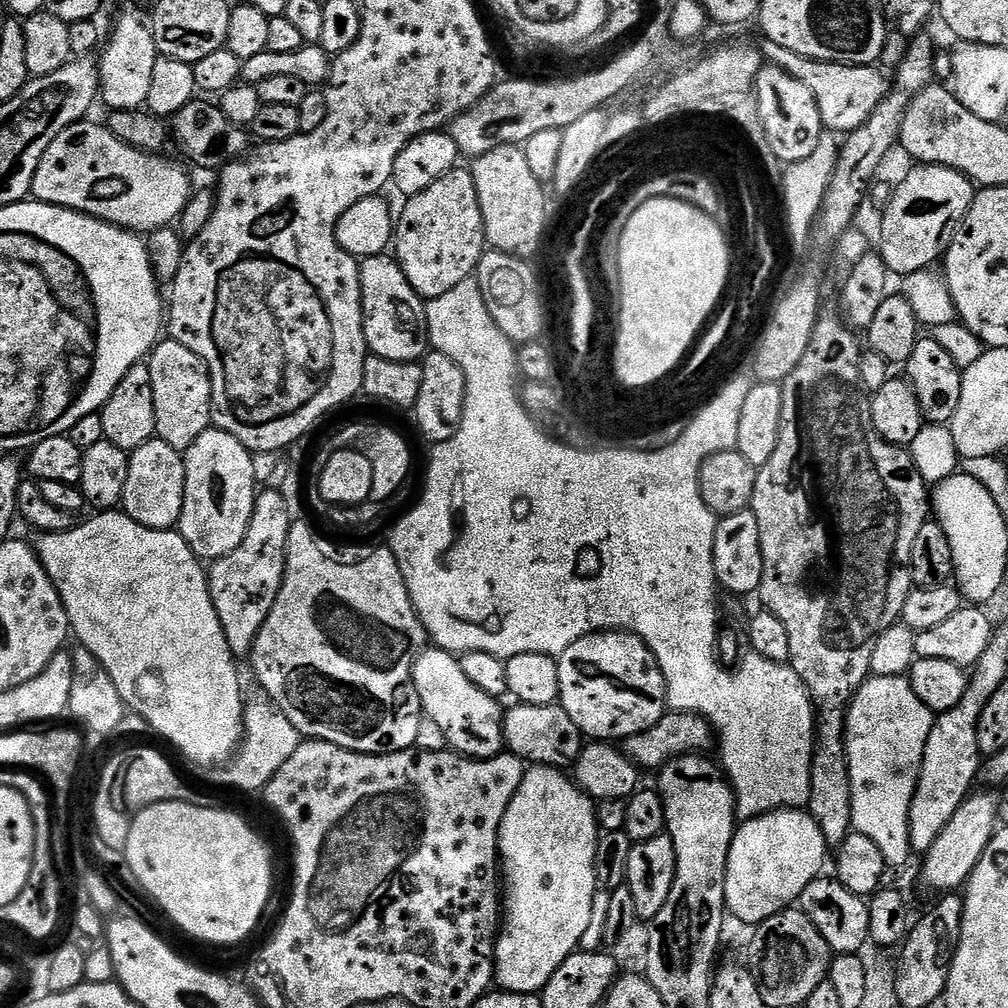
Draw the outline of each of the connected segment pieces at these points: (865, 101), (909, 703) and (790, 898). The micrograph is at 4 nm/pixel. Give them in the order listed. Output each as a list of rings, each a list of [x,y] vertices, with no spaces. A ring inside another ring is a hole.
[[[765,39],[762,44],[764,59],[771,67],[786,70],[802,86],[810,89],[816,96],[818,114],[822,118],[825,129],[832,134],[851,134],[865,124],[874,114],[878,105],[884,101],[890,87],[889,81],[879,72],[879,67],[866,64],[835,64],[825,60],[806,58],[802,54],[794,54],[794,50],[786,50],[786,46],[778,46],[778,42]]]
[[[869,675],[848,705],[844,739],[848,742],[852,783],[852,826],[874,841],[892,870],[906,867],[908,859],[914,856],[910,842],[910,806],[916,793],[916,779],[920,776],[920,763],[926,750],[926,738],[930,738],[933,719],[934,713],[925,706],[922,698],[918,698],[918,694],[914,694],[914,686],[907,675]]]
[[[782,808],[779,812],[767,812],[764,816],[756,816],[752,820],[745,820],[737,827],[735,834],[732,836],[732,845],[730,846],[730,854],[728,855],[728,861],[726,862],[726,878],[724,879],[724,907],[727,915],[732,916],[736,920],[741,920],[744,924],[749,926],[755,926],[766,922],[770,918],[774,918],[774,914],[791,909],[793,905],[797,903],[802,894],[802,890],[806,890],[806,886],[810,886],[810,882],[814,882],[821,875],[820,872],[824,868],[824,859],[830,856],[830,849],[826,841],[824,841],[824,835],[822,830],[818,830],[818,822],[814,822],[814,818],[807,810],[801,810],[799,808]]]

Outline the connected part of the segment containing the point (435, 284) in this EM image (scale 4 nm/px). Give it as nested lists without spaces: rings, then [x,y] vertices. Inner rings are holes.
[[[467,167],[452,168],[434,186],[426,186],[422,194],[414,194],[403,201],[404,209],[399,209],[398,219],[394,224],[394,255],[400,264],[402,274],[406,274],[406,282],[414,286],[420,299],[427,302],[434,298],[442,298],[458,286],[458,282],[469,279],[475,273],[486,251],[484,239],[484,223],[482,210],[478,206],[478,190],[474,190],[474,178]]]

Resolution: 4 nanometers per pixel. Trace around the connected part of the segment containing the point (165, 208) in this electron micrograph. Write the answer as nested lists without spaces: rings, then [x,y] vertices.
[[[85,122],[71,124],[54,142],[50,150],[42,154],[38,170],[34,174],[31,195],[41,204],[57,204],[59,208],[72,208],[75,212],[85,212],[88,216],[97,216],[107,224],[116,224],[127,228],[129,232],[147,234],[175,225],[179,221],[188,197],[194,191],[194,185],[188,181],[188,172],[172,160],[163,160],[163,155],[149,154],[120,141],[105,126],[90,125]]]

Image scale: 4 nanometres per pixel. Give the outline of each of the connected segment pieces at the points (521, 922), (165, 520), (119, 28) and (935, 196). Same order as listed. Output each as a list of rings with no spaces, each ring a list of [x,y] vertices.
[[[529,767],[502,818],[500,863],[506,891],[502,896],[502,927],[496,937],[494,980],[506,992],[536,994],[544,989],[554,970],[579,949],[582,934],[590,923],[590,910],[598,891],[594,854],[602,833],[596,823],[597,805],[564,776],[567,775],[559,768]]]
[[[153,438],[129,455],[122,511],[147,528],[172,530],[180,522],[185,490],[186,470],[182,453],[174,450],[174,446]]]
[[[132,12],[118,17],[116,25],[112,28],[112,37],[109,40],[107,37],[98,56],[99,99],[104,101],[107,107],[112,110],[134,111],[143,109],[150,98],[150,81],[154,79],[156,59],[158,59],[158,53],[151,27],[145,21],[143,24]]]
[[[917,163],[907,174],[906,180],[894,189],[892,201],[888,204],[888,208],[882,212],[884,221],[880,224],[878,251],[880,257],[886,262],[889,273],[896,275],[897,272],[897,277],[903,278],[924,269],[931,269],[932,263],[935,260],[937,263],[948,251],[954,234],[959,230],[960,224],[966,218],[972,205],[974,184],[958,170],[948,168],[945,164]]]

